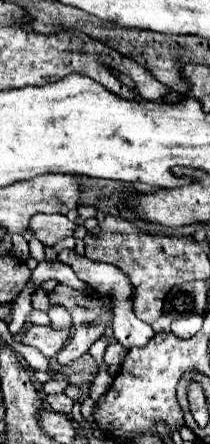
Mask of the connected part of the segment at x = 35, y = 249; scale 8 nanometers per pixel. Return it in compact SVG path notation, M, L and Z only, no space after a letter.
M29 231L23 235L26 239L29 249L30 256L36 259L38 262L41 262L45 259L44 246L34 237L34 234Z

